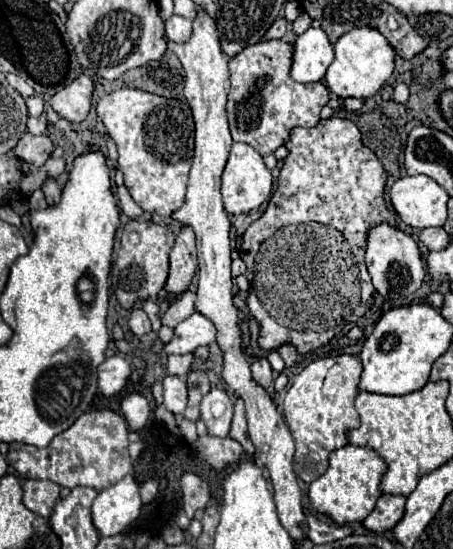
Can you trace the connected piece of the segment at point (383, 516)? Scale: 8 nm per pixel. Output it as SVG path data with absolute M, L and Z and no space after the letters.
M381 495L375 509L361 521L363 527L375 533L391 531L405 513L405 501L403 495Z

